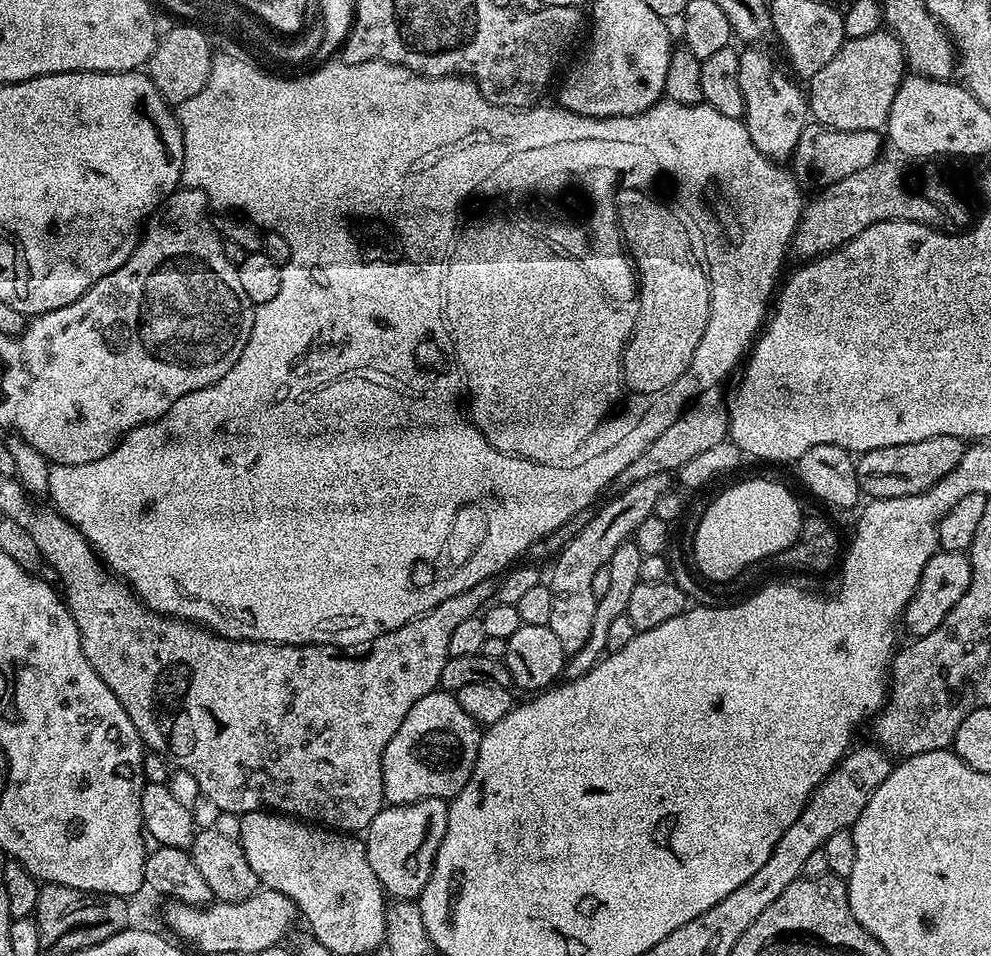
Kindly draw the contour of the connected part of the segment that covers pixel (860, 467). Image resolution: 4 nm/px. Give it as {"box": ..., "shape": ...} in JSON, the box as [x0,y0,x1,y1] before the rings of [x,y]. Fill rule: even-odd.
{"box":[856,436,966,500],"shape":[[[959,436],[922,438],[922,442],[906,442],[902,446],[886,446],[863,453],[856,460],[856,477],[865,497],[886,500],[922,494],[956,469],[966,454],[965,441]]]}

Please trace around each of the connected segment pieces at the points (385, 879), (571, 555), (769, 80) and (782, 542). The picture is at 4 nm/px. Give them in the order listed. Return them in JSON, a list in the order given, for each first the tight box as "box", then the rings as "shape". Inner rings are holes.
[{"box":[366,796,449,902],"shape":[[[439,796],[381,808],[366,830],[370,866],[389,897],[412,902],[426,886],[436,861],[436,851],[446,834],[449,801]]]},{"box":[548,476,669,654],"shape":[[[651,476],[627,485],[621,496],[610,501],[597,516],[583,523],[580,532],[562,548],[555,557],[556,565],[552,568],[550,587],[554,598],[554,610],[550,614],[548,628],[554,630],[558,642],[562,642],[565,653],[571,654],[582,650],[590,638],[594,627],[594,610],[598,597],[594,594],[594,574],[608,567],[611,556],[635,533],[646,518],[656,510],[658,498],[669,491],[669,477]]]},{"box":[738,46,810,162],"shape":[[[748,46],[740,52],[738,62],[738,83],[742,86],[742,94],[746,102],[744,111],[744,125],[750,134],[750,142],[758,146],[758,150],[767,160],[784,162],[796,151],[798,140],[808,129],[810,123],[810,109],[805,89],[799,88],[787,71],[780,69],[780,64],[764,52],[763,47]]]},{"box":[690,480,805,582],"shape":[[[744,480],[733,488],[725,490],[721,496],[712,500],[712,505],[700,516],[696,524],[696,533],[690,536],[694,546],[694,558],[698,558],[698,570],[708,580],[729,582],[743,568],[756,564],[759,560],[768,560],[771,556],[787,553],[800,538],[800,528],[804,525],[805,513],[800,513],[800,504],[796,496],[784,484],[776,480]]]}]

